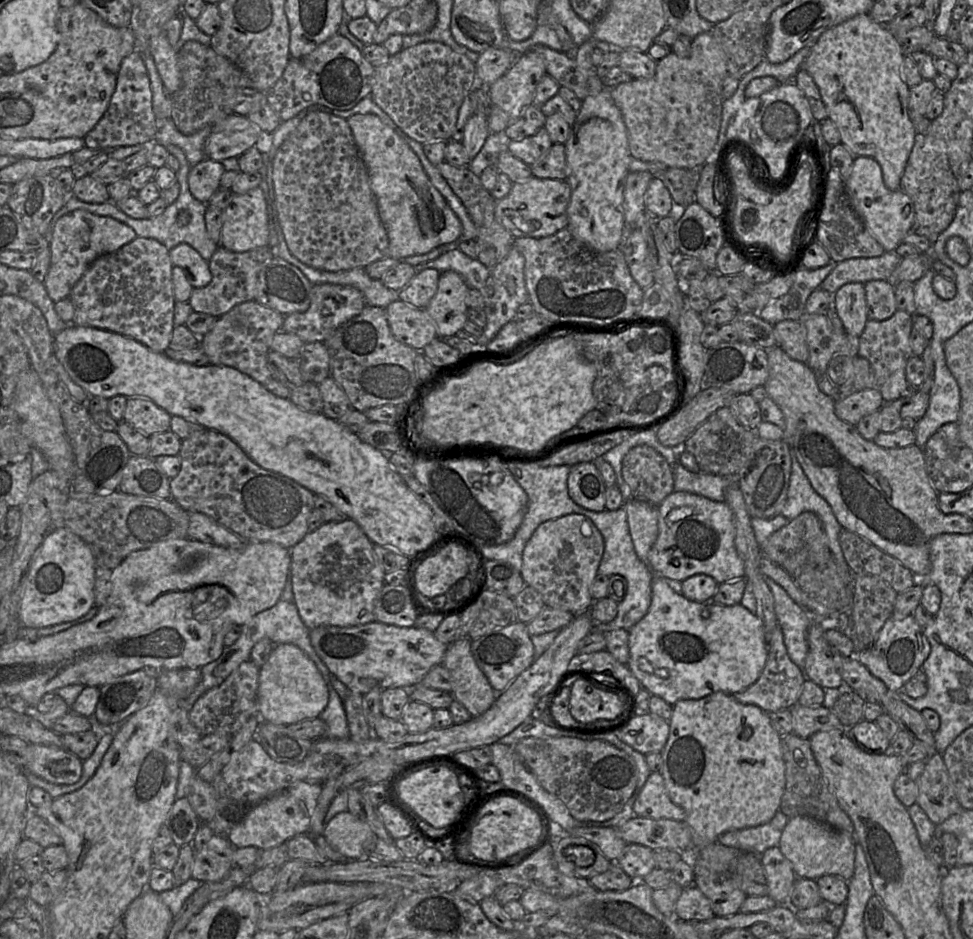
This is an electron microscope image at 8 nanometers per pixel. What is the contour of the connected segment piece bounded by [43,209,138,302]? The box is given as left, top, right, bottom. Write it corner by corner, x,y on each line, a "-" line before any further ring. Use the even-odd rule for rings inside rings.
81,209
69,212
55,222
53,218
45,236
51,253
51,261
43,283
54,302
69,298
74,285
99,256
116,252
138,237
131,227
120,221

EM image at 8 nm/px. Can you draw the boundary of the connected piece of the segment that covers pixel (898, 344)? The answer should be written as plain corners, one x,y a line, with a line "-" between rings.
897,310
893,316
883,321
868,319
864,331
859,336
859,354
866,358
874,371
875,387
882,394
885,403
915,394
918,388
912,386
905,375
909,358
914,355
910,345
913,316

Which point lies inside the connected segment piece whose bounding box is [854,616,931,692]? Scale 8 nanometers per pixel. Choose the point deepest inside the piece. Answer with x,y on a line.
901,648

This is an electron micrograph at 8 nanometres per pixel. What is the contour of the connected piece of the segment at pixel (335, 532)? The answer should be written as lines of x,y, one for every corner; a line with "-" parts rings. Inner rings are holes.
347,518
339,522
325,522
290,549
293,602
310,630
319,626
349,627
375,621
376,598
385,585
386,572
374,554
373,545
359,525

